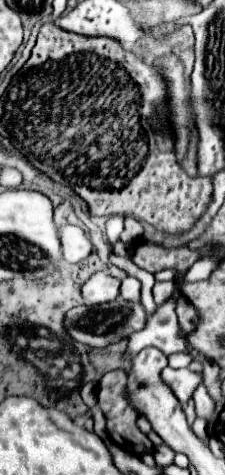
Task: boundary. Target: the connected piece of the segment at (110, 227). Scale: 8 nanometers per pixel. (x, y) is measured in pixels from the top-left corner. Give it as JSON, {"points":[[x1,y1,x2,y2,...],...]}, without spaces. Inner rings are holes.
{"points":[[112,216,106,222,106,236,112,246,119,241,119,236,123,231,123,227,124,218,121,216]]}

